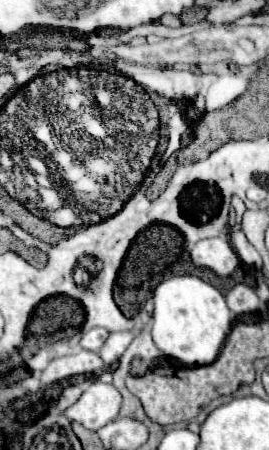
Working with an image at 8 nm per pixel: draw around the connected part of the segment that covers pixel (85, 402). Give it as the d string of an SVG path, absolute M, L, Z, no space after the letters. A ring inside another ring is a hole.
M96 379L82 393L82 397L64 411L64 415L90 431L98 431L108 421L112 421L112 417L118 417L120 405L122 405L120 393L112 385Z

